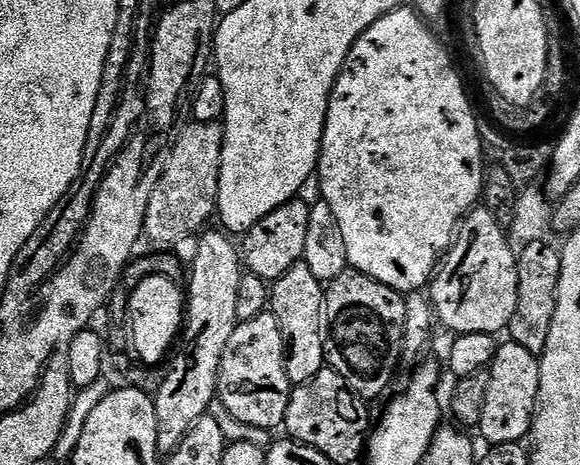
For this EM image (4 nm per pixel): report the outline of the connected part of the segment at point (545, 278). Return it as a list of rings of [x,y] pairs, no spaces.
[[[541,240],[520,247],[517,252],[517,310],[513,310],[511,327],[509,329],[510,343],[525,346],[533,355],[542,357],[545,346],[549,342],[549,330],[553,330],[553,314],[557,310],[557,286],[561,282],[562,251],[554,248],[551,242]]]

